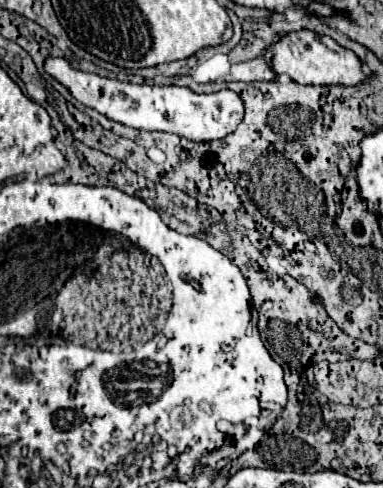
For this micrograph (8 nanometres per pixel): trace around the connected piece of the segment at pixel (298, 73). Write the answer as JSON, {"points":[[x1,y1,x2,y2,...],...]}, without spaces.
{"points":[[299,30,299,32,291,32,287,36,283,36,283,40,271,44,271,48,267,48,271,52,271,58,267,60,269,68,279,76,279,74,287,74,291,76,291,80,299,82,299,84,343,84,343,86,355,86,367,80,367,74,363,74,361,70,361,62,359,58,339,46,333,38,329,36,319,36,317,32,311,30]]}

